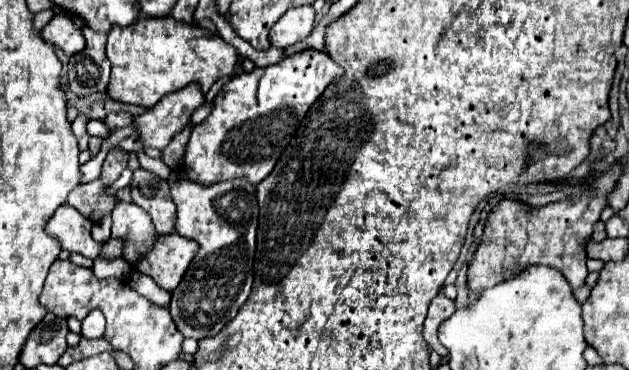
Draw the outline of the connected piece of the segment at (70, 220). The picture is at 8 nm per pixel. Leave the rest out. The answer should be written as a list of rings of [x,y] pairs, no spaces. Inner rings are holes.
[[[68,204],[60,206],[46,224],[48,234],[56,236],[62,248],[66,248],[68,252],[78,252],[86,258],[96,258],[102,252],[104,242],[96,242],[90,236],[90,228],[92,222]]]

